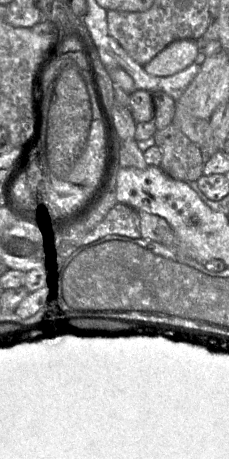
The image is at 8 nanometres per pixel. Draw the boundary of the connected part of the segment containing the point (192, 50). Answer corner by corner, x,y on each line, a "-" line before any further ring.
178,39
171,42
143,67
151,75
169,76
191,65
200,53
196,40

